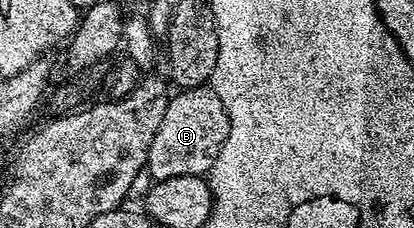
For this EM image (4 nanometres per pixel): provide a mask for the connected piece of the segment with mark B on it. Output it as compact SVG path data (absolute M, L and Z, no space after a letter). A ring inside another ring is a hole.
M211 85L177 89L168 99L158 132L154 132L146 171L153 182L170 180L174 176L207 175L214 168L214 160L218 160L218 152L222 152L229 132L226 108L222 108L222 100L218 100Z

